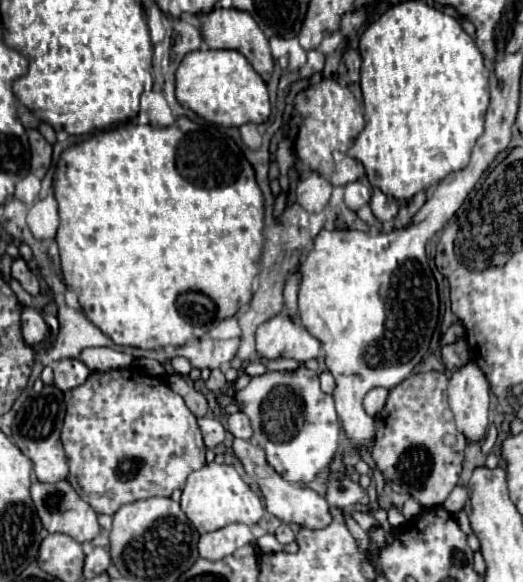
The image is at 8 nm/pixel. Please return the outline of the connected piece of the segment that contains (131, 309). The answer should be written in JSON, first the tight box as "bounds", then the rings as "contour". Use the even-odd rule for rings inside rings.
{"bounds":[53,116,263,350],"contour":[[[185,116],[179,118],[177,124],[167,126],[167,128],[125,124],[125,126],[113,128],[113,130],[97,132],[91,138],[67,148],[59,156],[53,188],[55,188],[55,200],[59,204],[59,218],[61,218],[55,240],[59,246],[59,254],[61,254],[63,280],[77,294],[79,304],[81,304],[83,312],[87,314],[87,318],[105,336],[109,336],[115,344],[135,346],[135,348],[145,348],[145,350],[167,346],[179,348],[179,346],[193,344],[195,340],[203,340],[203,338],[213,338],[213,340],[239,338],[240,344],[241,326],[239,326],[239,318],[236,318],[235,314],[241,306],[245,306],[251,300],[253,278],[259,274],[259,256],[261,256],[261,248],[263,248],[263,194],[255,182],[255,174],[253,174],[251,164],[247,162],[239,144],[233,138],[229,138],[221,128],[199,126]],[[183,292],[201,292],[217,304],[217,318],[222,321],[215,324],[201,338],[195,338],[193,326],[189,322],[185,322],[175,308],[175,300]]]}

